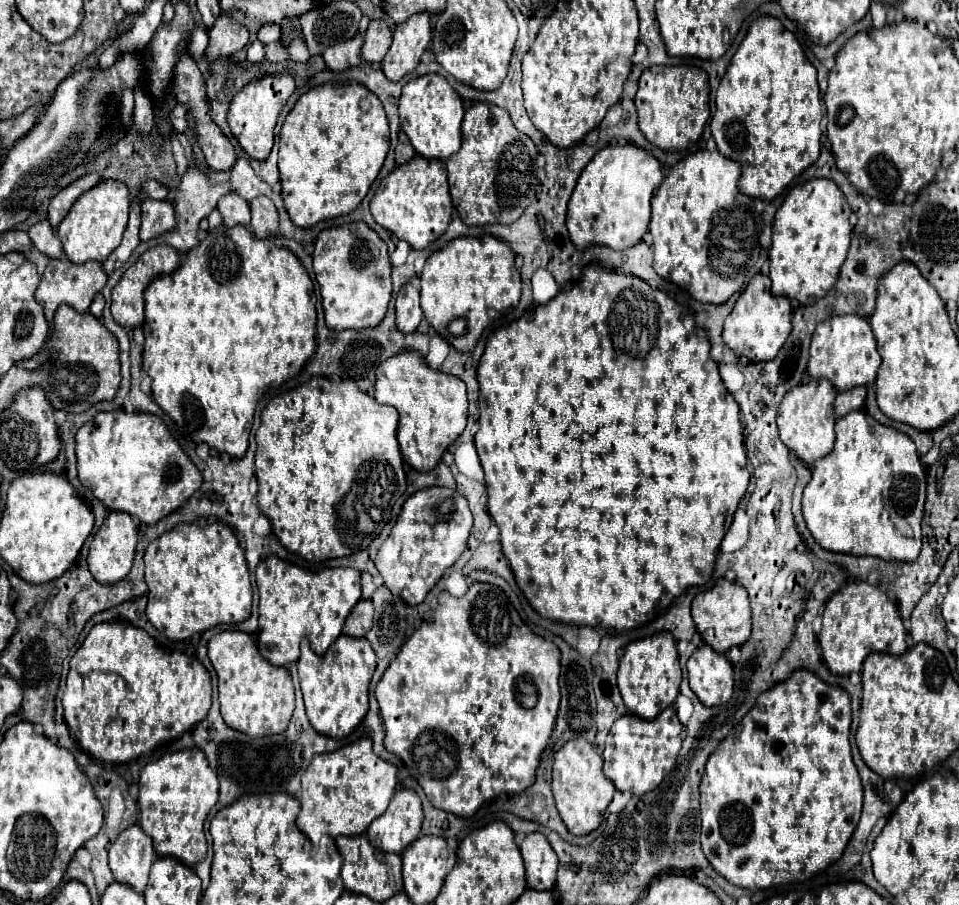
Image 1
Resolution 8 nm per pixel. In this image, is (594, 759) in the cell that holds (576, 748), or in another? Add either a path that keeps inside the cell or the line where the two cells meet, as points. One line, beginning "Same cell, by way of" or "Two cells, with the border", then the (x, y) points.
Same cell, by way of (578, 746)

